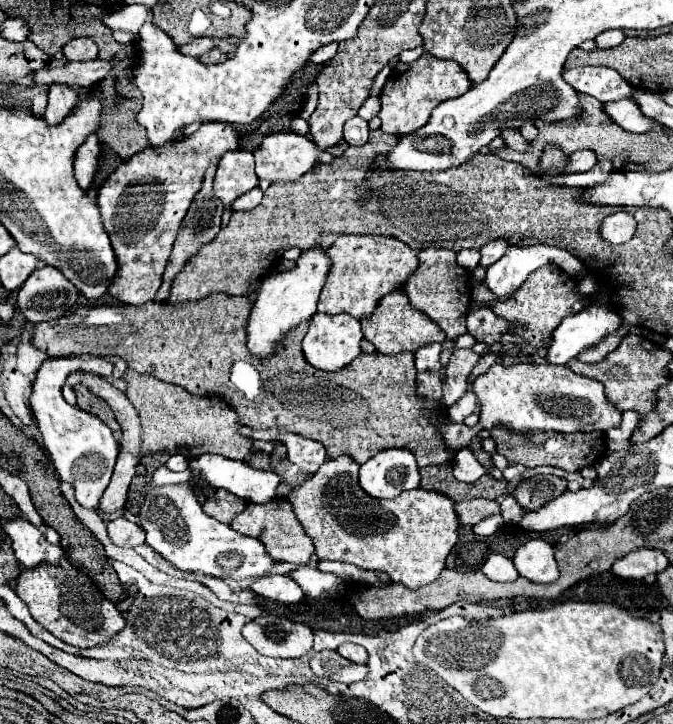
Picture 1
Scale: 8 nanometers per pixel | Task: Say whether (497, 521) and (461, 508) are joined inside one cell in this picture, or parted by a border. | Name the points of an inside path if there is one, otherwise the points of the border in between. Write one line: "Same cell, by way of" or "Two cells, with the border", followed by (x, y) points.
Two cells, with the border (472, 526), (479, 523), (479, 521), (482, 521), (483, 519), (490, 517), (491, 515), (500, 514)

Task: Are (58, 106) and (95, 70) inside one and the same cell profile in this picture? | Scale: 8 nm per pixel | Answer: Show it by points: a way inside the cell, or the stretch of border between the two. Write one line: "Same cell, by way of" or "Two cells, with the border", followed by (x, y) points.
Two cells, with the border (49, 85), (51, 85), (51, 83), (59, 83), (60, 85), (67, 85), (68, 87), (72, 87), (72, 89), (78, 89)

